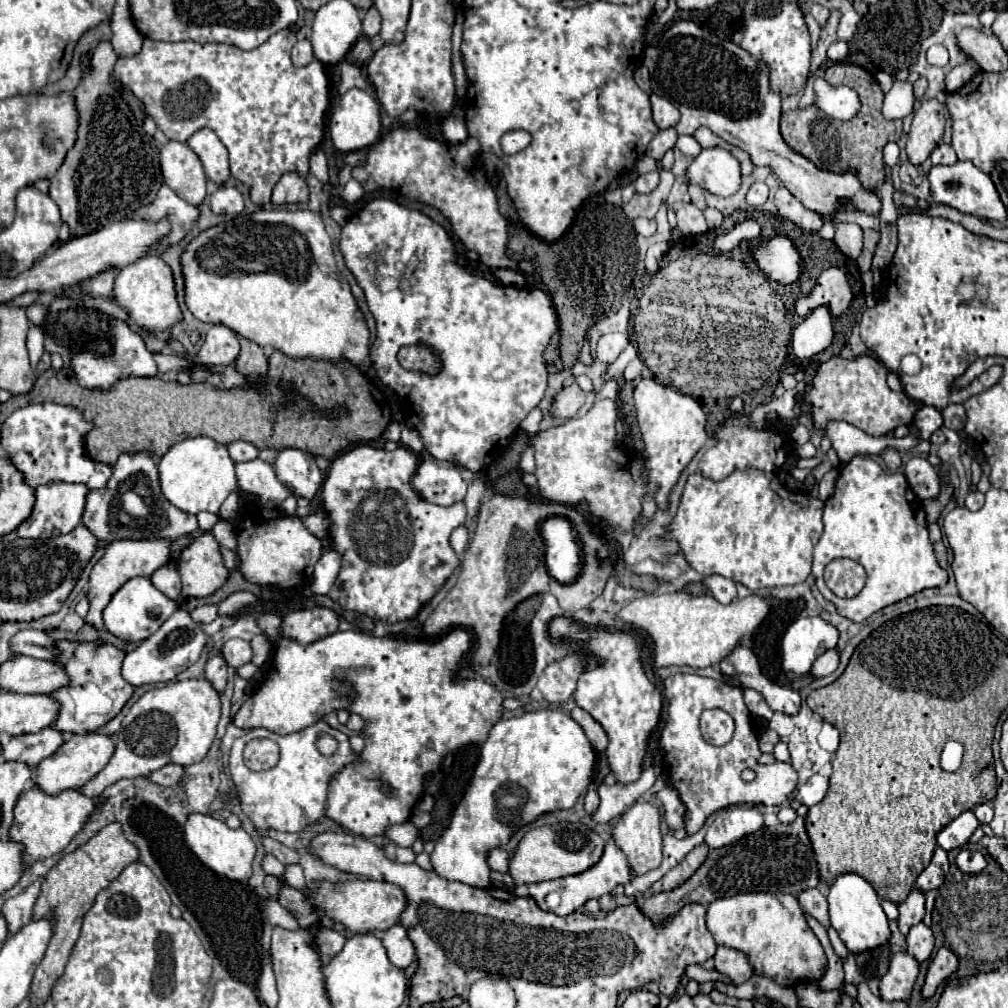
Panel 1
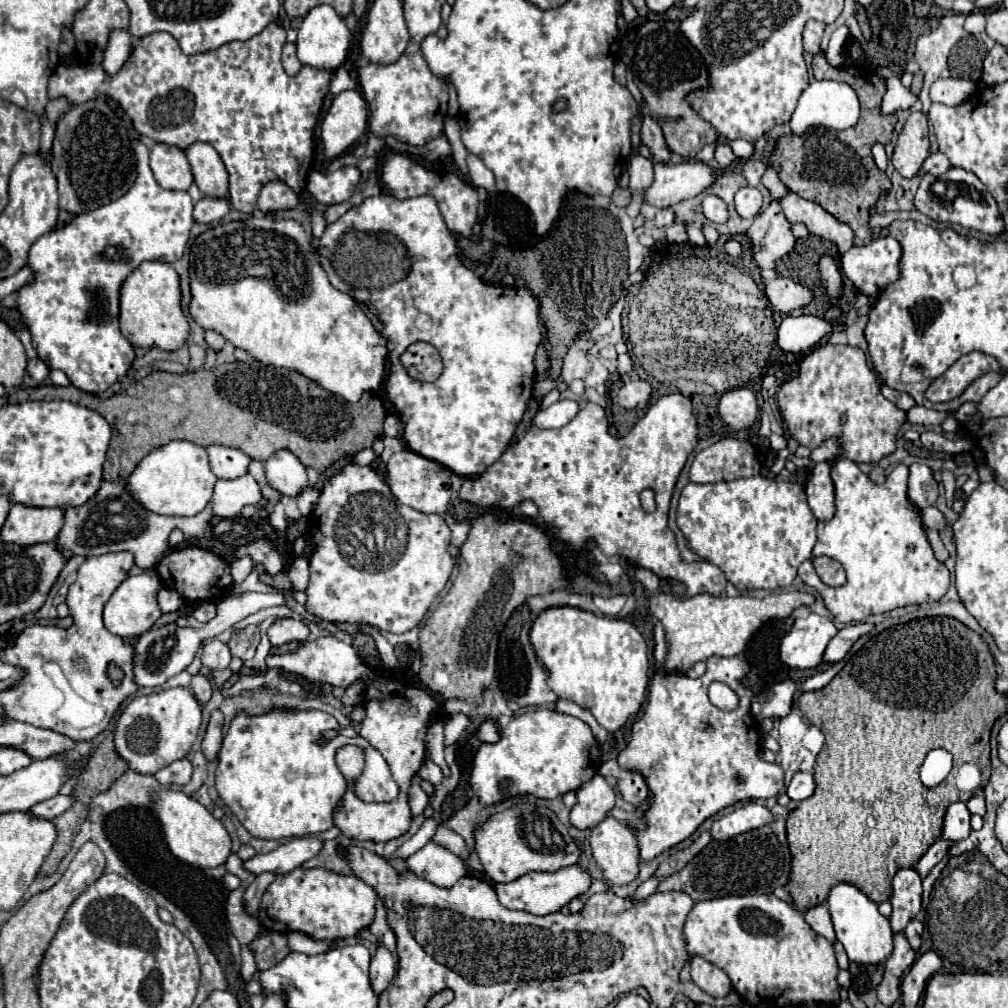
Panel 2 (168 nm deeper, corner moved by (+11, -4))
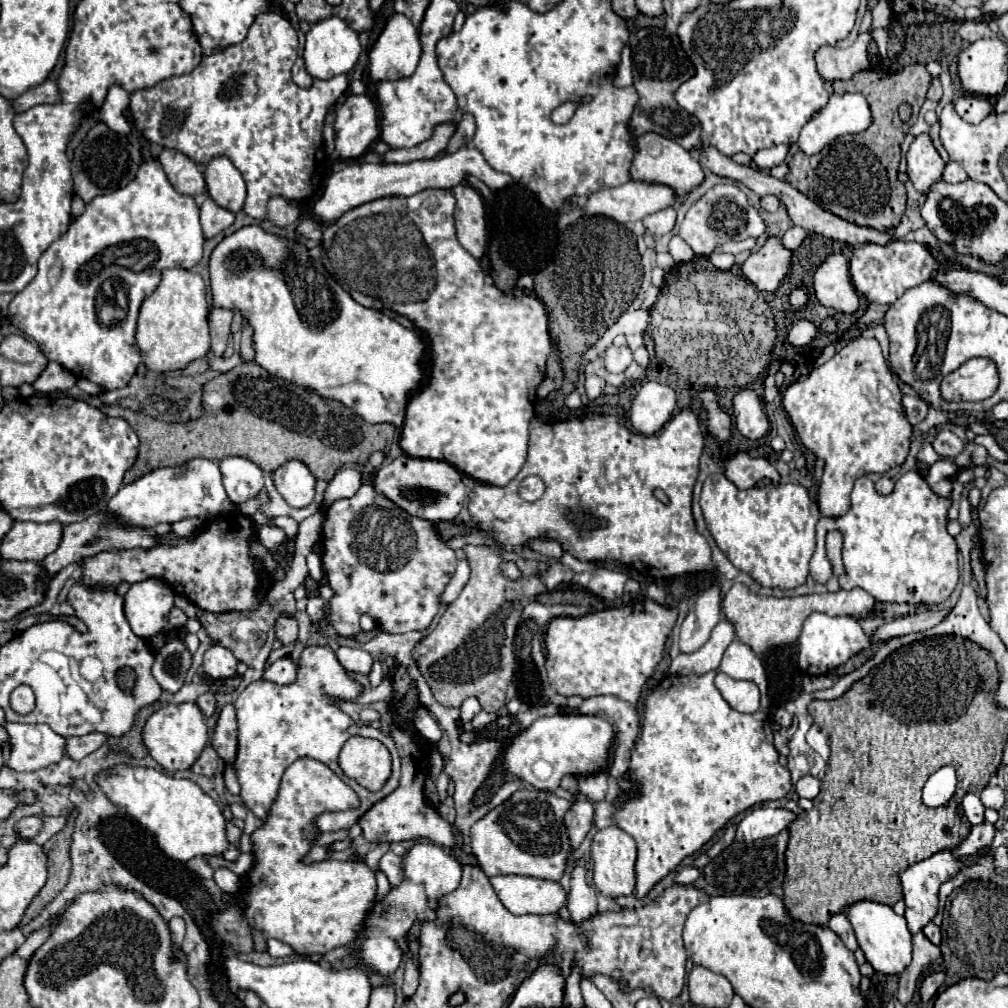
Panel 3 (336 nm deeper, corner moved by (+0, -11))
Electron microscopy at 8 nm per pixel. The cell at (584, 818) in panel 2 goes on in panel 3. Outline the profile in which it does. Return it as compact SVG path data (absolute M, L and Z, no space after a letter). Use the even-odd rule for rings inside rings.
M580 800L580 802L572 804L564 822L568 824L572 848L576 850L580 846L580 842L584 840L584 836L594 826L594 804L590 800Z

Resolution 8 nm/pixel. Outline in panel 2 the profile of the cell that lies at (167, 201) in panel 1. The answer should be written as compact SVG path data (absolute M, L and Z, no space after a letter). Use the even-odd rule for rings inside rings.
M141 141L135 145L135 157L137 157L137 181L127 189L125 197L119 197L117 201L111 201L109 205L101 205L101 209L93 209L93 213L81 213L81 217L73 217L67 225L61 225L57 229L53 229L51 233L39 237L31 251L29 251L29 267L33 269L33 281L29 285L23 285L19 291L17 291L17 309L21 313L21 319L23 323L27 325L29 333L31 333L31 343L37 351L37 355L51 367L51 369L61 369L69 379L71 383L81 389L81 391L87 391L87 393L99 393L99 391L105 391L109 385L113 385L115 381L123 379L127 369L131 367L131 361L135 359L135 349L133 345L121 335L119 331L119 289L121 285L125 283L125 279L129 277L129 273L133 269L137 269L143 261L151 261L151 259L159 259L159 261L165 261L165 263L173 263L177 259L183 257L183 249L189 241L189 233L191 233L191 227L193 227L193 201L189 197L189 193L185 191L169 191L169 189L163 189L159 187L159 183L155 181L151 169L149 169L149 149L145 145L141 145ZM97 311L109 311L109 319L89 319L93 313Z

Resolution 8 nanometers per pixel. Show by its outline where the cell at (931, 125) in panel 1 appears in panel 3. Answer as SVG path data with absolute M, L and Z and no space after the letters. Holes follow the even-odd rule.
M920 134L914 138L906 154L906 162L908 162L910 182L922 194L926 194L928 188L942 178L944 160L940 158L928 134Z

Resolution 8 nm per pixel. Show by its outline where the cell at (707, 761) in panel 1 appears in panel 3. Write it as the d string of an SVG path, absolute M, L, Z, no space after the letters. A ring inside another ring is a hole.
M734 640L720 662L720 672L734 680L750 680L760 688L760 710L754 714L740 714L728 706L714 686L716 672L702 676L668 676L646 698L646 712L642 732L636 740L630 772L636 780L640 794L628 796L614 818L638 844L636 860L636 896L642 898L658 880L674 870L686 856L700 850L730 818L766 800L784 798L790 788L790 772L778 764L778 752L772 744L772 730L768 724L768 680L760 658L746 646Z

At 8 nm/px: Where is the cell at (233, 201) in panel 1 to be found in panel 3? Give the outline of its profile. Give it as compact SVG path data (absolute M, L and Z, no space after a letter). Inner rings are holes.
M206 198L206 202L200 206L200 222L202 222L206 238L212 238L224 232L228 226L232 226L234 212L218 206L212 198Z

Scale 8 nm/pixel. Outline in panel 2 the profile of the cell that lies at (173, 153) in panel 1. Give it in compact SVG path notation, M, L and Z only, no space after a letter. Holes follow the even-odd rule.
M155 143L151 149L151 171L163 189L187 191L193 183L189 161L179 147Z

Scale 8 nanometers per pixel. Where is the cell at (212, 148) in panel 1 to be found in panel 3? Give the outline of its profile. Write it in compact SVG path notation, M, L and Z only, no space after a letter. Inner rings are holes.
M216 156L206 164L204 180L210 198L218 206L230 212L242 210L246 200L246 184L242 180L242 174L226 156Z

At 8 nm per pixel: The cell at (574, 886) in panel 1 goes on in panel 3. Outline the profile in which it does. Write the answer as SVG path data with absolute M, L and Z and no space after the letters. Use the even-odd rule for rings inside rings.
M494 876L490 884L512 914L558 914L568 898L558 882L532 876Z

